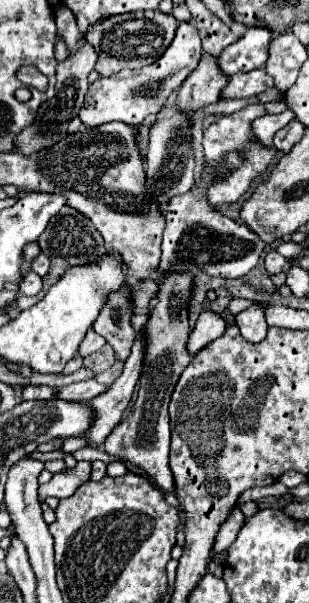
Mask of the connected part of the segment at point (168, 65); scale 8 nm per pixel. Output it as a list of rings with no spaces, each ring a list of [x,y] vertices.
[[[195,20],[189,22],[179,22],[177,32],[175,32],[175,40],[169,44],[167,52],[151,66],[147,68],[139,68],[139,70],[121,70],[111,78],[99,78],[89,86],[89,92],[85,96],[83,108],[79,110],[79,118],[85,126],[97,128],[105,122],[127,122],[131,126],[139,126],[147,116],[157,114],[169,94],[179,88],[183,84],[183,80],[197,68],[201,58],[201,38],[199,38],[199,30]]]

